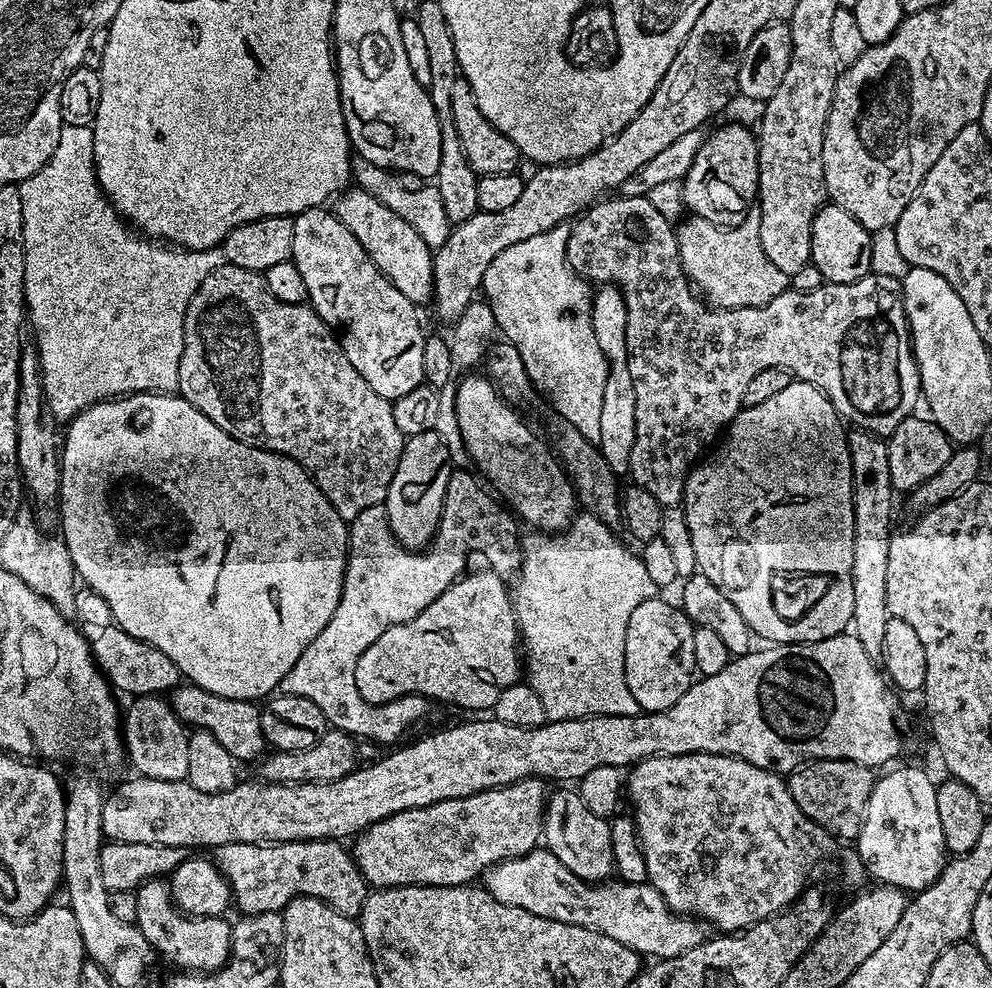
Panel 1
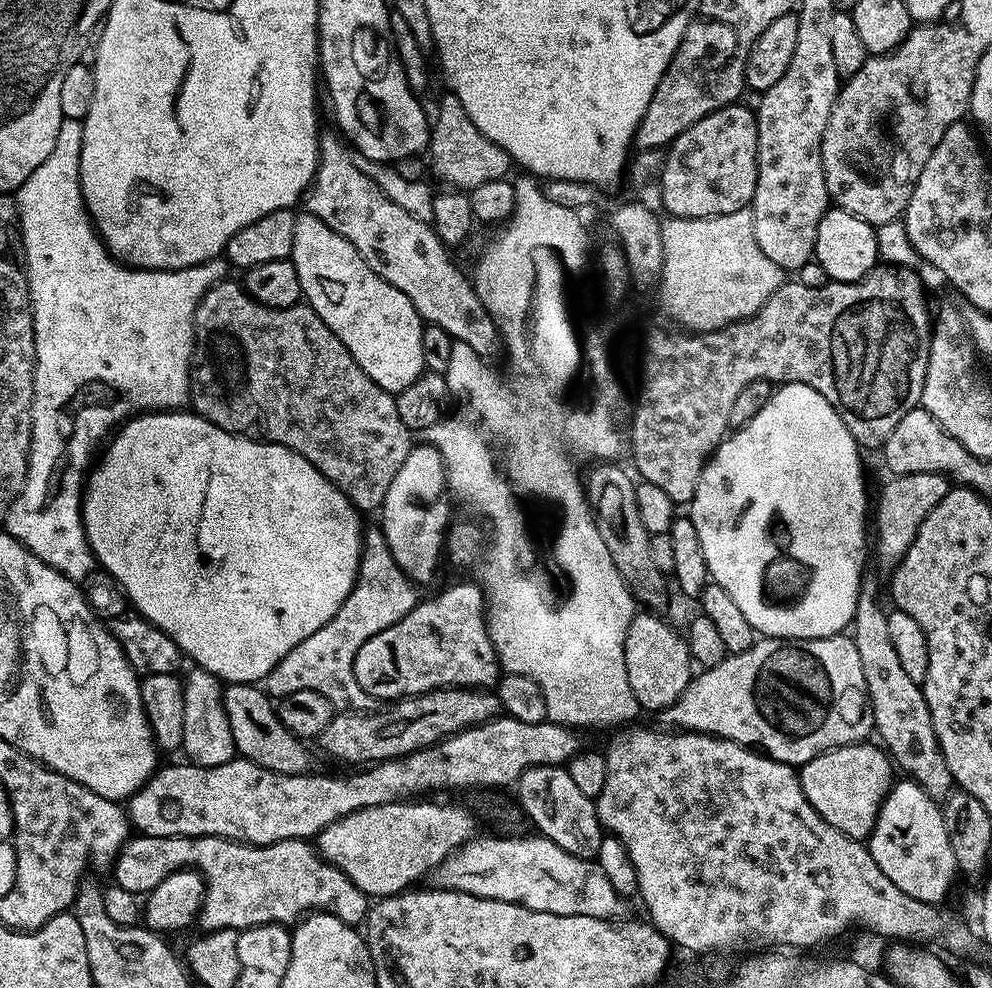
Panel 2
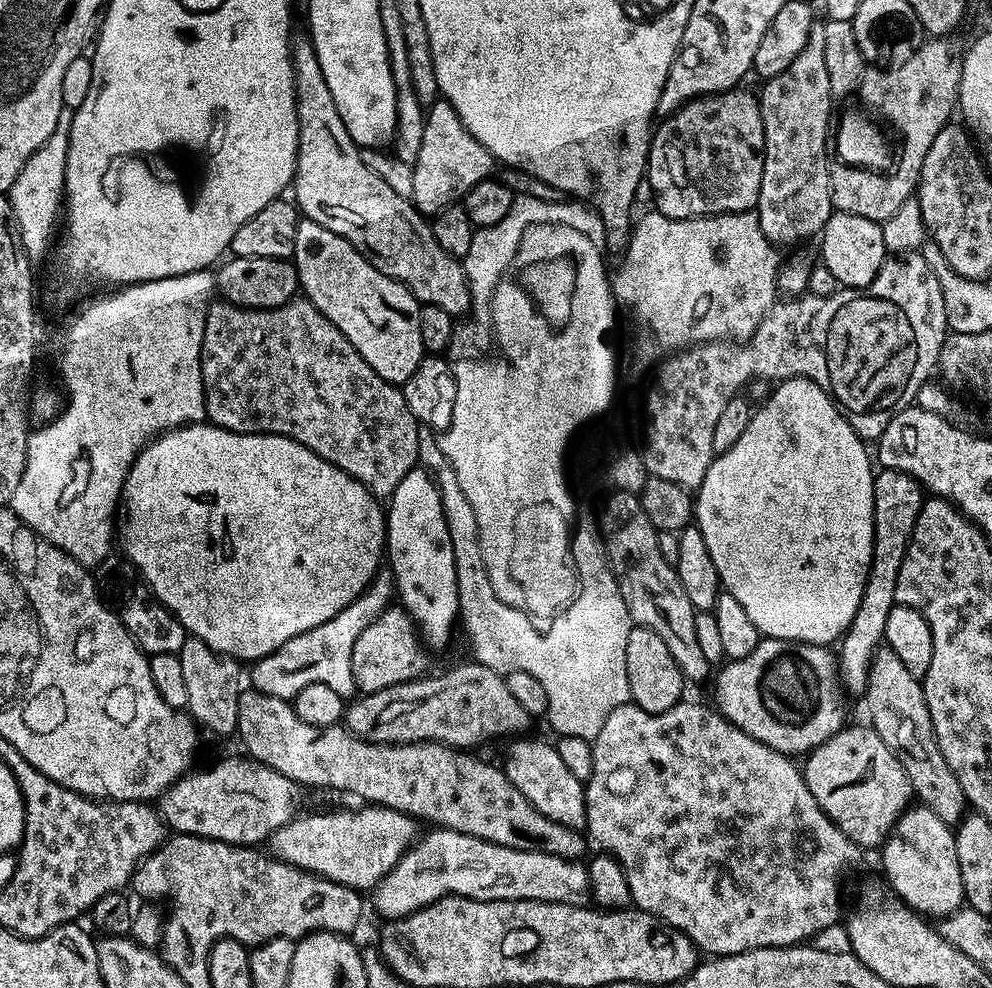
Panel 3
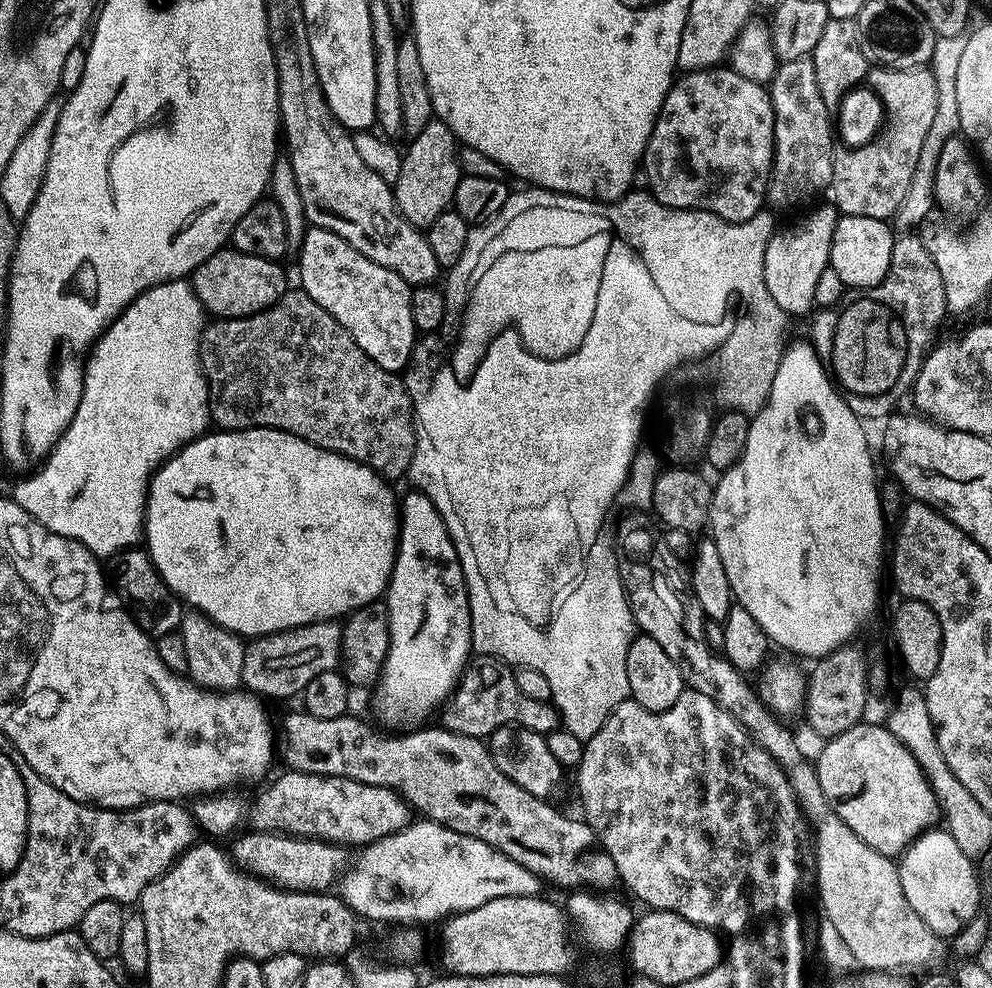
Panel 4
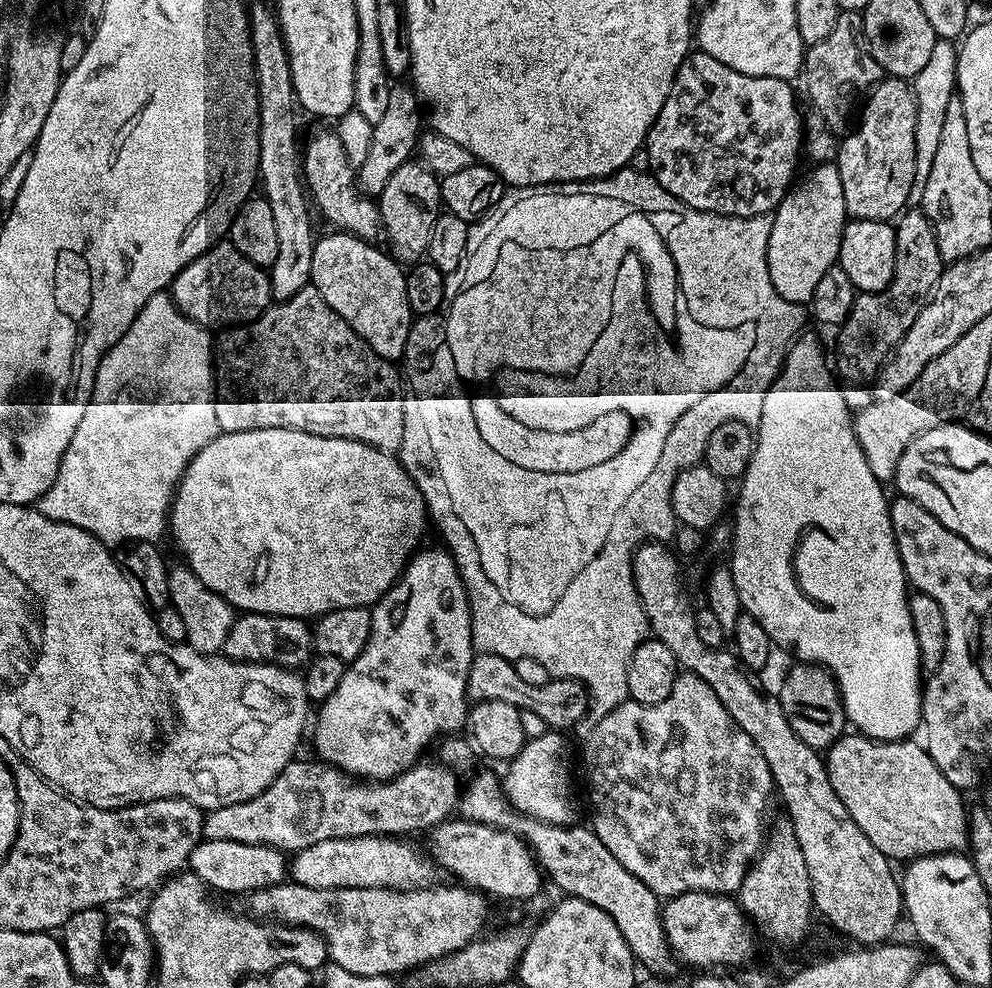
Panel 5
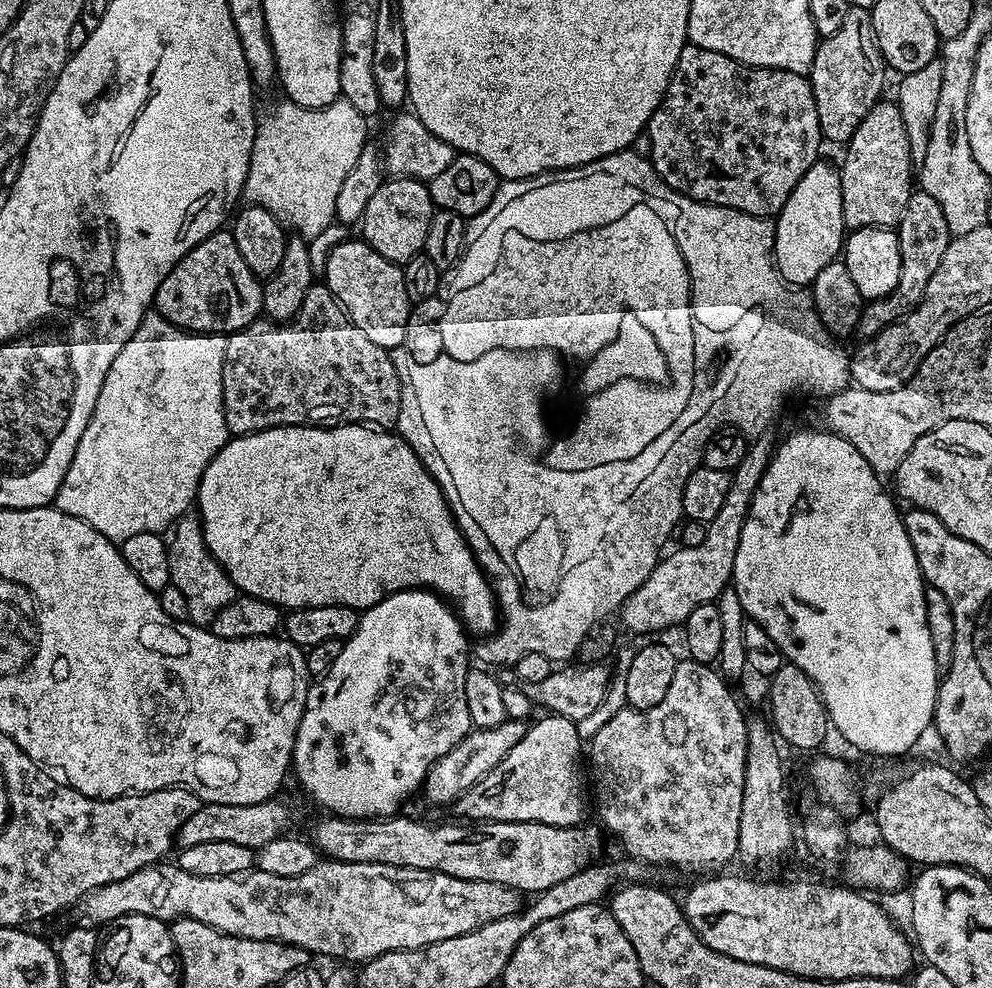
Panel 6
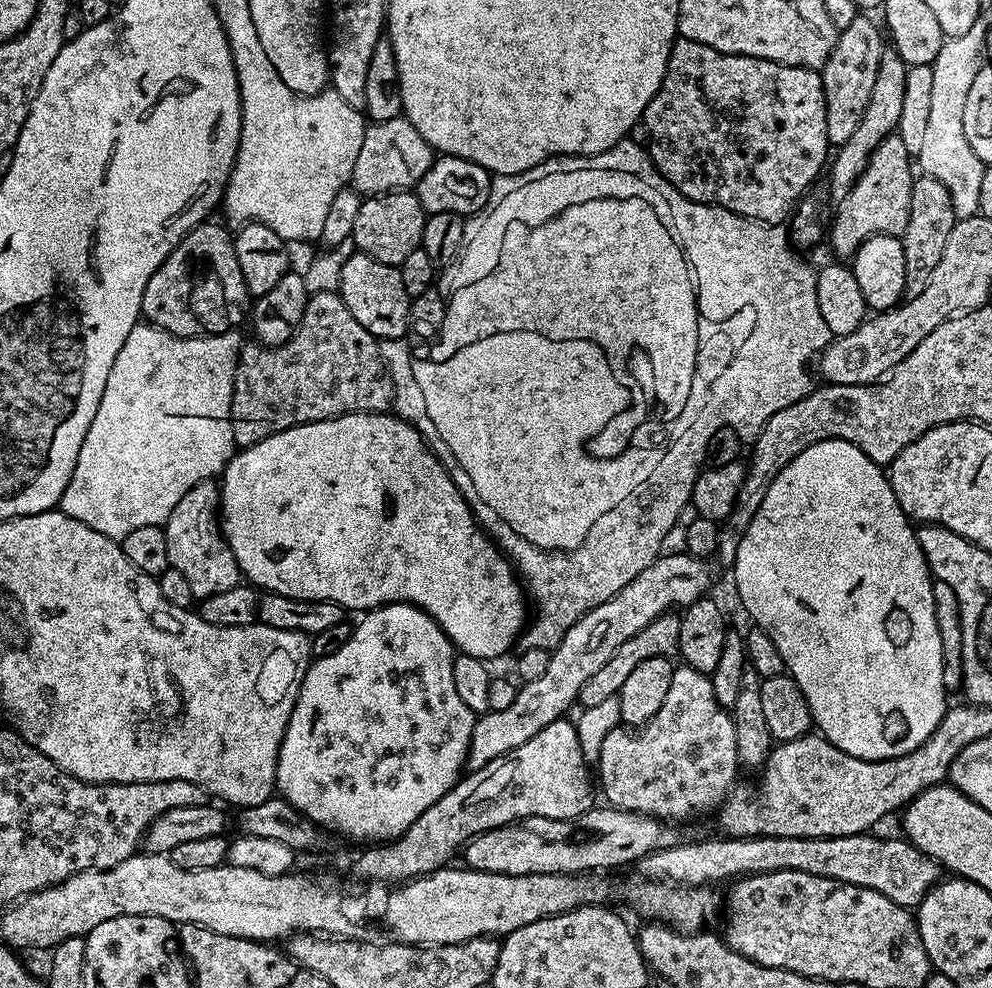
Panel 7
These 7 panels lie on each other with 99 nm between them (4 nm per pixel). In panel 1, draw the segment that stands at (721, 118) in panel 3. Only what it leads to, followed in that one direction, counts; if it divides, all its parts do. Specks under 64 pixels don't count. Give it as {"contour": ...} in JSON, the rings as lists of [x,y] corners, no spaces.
{"contour":[[[724,124],[705,135],[698,154],[682,181],[684,206],[691,215],[701,216],[715,224],[739,224],[742,217],[758,200],[758,136],[744,124]]]}

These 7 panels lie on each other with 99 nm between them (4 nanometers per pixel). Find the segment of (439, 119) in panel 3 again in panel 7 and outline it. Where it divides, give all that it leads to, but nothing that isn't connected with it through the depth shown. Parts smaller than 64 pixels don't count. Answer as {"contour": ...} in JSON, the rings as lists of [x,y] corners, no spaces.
{"contour":[[[415,191],[383,192],[361,199],[352,240],[359,251],[383,264],[399,266],[422,242],[426,213]]]}

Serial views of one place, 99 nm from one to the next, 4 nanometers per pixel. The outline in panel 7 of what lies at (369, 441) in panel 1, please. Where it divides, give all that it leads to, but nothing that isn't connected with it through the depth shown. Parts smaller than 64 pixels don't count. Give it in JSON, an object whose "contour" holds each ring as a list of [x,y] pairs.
{"contour":[[[339,291],[311,293],[306,306],[306,314],[302,314],[302,322],[298,326],[298,330],[284,344],[280,344],[276,348],[270,348],[267,344],[251,343],[245,343],[240,349],[236,377],[234,378],[234,394],[230,406],[234,442],[240,448],[249,448],[251,444],[262,442],[266,438],[270,438],[282,430],[290,430],[294,426],[302,426],[319,420],[332,420],[336,416],[341,416],[347,412],[386,412],[393,407],[392,375],[388,372],[383,354],[379,352],[380,340],[371,336],[366,330],[366,326],[362,326],[362,322],[358,322],[358,318],[354,318],[354,314],[350,314],[350,310],[346,306],[346,302],[340,297]]]}

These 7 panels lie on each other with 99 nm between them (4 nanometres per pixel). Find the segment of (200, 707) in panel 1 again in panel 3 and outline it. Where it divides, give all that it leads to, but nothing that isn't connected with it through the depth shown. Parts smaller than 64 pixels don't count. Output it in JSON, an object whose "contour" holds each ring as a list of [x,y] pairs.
{"contour":[[[255,690],[240,693],[236,732],[244,743],[243,751],[251,759],[278,770],[278,774],[309,789],[337,788],[340,792],[361,796],[364,799],[361,801],[369,805],[393,808],[417,821],[429,820],[429,825],[437,828],[449,828],[474,838],[482,838],[486,842],[494,842],[498,846],[510,846],[514,850],[545,852],[563,860],[574,861],[579,861],[584,852],[586,836],[583,831],[567,828],[546,818],[546,814],[539,812],[522,794],[522,790],[510,782],[503,767],[496,765],[495,768],[472,756],[476,754],[471,751],[450,748],[447,744],[371,744],[343,726],[310,726],[310,722],[302,722],[302,718],[298,718],[289,701]]]}

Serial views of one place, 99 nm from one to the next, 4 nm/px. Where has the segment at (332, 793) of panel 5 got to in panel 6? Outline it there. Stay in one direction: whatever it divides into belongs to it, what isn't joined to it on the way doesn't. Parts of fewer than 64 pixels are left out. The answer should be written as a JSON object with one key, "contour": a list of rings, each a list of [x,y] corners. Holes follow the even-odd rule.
{"contour":[[[507,719],[493,728],[477,728],[468,732],[458,746],[442,754],[442,758],[430,766],[422,785],[422,796],[432,804],[455,805],[456,799],[466,794],[474,782],[482,782],[482,778],[486,778],[486,774],[490,774],[490,770],[494,770],[494,766],[498,766],[514,746],[518,746],[518,742],[522,742],[525,727],[525,721]],[[280,798],[246,806],[201,803],[198,814],[182,822],[174,844],[177,849],[181,849],[186,846],[198,846],[201,842],[234,842],[237,846],[259,850],[279,836],[285,835],[289,831],[288,823],[291,820],[292,812]]]}

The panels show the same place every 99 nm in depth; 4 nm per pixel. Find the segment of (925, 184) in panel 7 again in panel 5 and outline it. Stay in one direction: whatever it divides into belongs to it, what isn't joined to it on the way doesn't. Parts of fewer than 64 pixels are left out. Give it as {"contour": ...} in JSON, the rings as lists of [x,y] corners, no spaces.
{"contour":[[[916,206],[909,207],[907,210],[900,213],[898,219],[894,224],[896,230],[896,241],[894,242],[894,274],[892,275],[892,281],[885,286],[881,292],[860,292],[857,295],[854,306],[850,310],[850,314],[844,320],[844,323],[839,325],[838,331],[840,332],[836,336],[836,364],[834,360],[834,368],[844,382],[872,382],[875,381],[879,371],[884,366],[885,360],[896,351],[897,344],[900,343],[901,338],[906,334],[906,330],[910,330],[910,326],[914,326],[914,318],[918,318],[920,309],[924,307],[924,301],[928,299],[932,294],[933,288],[935,288],[940,273],[944,271],[946,267],[946,261],[940,256],[940,251],[938,250],[938,242],[934,238],[934,230],[932,229],[932,223],[926,218],[926,214]]]}

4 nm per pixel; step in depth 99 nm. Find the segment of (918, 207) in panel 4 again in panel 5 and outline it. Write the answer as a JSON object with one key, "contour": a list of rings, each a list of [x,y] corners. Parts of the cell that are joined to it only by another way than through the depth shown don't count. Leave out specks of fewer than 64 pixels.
{"contour":[[[937,39],[930,61],[912,78],[910,87],[915,95],[915,172],[913,185],[910,188],[908,204],[918,206],[925,193],[926,181],[930,176],[934,157],[938,151],[938,141],[942,138],[942,126],[946,123],[946,109],[950,106],[950,98],[957,95],[956,90],[956,57],[958,48],[953,41]]]}

